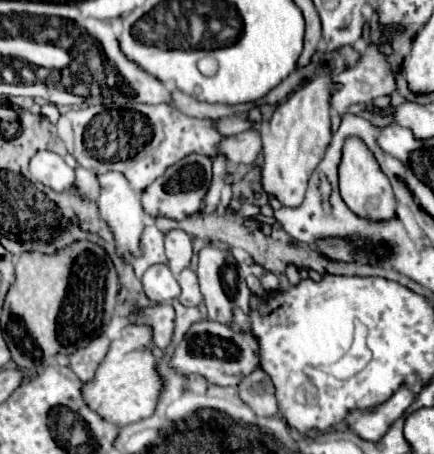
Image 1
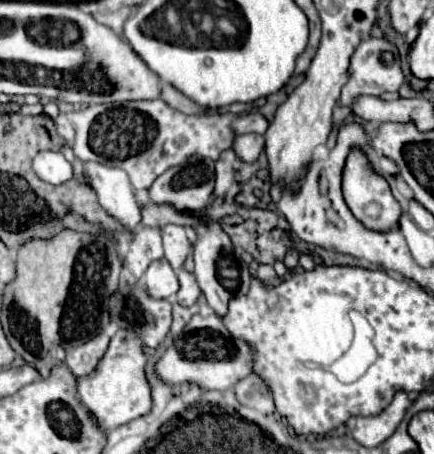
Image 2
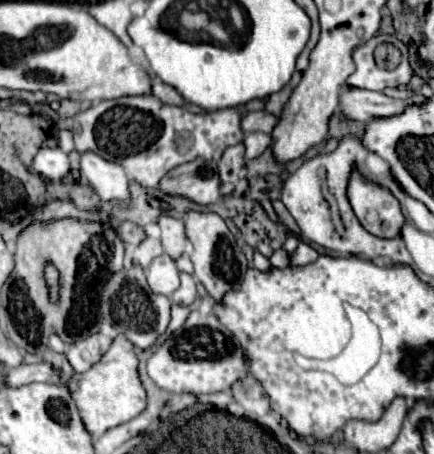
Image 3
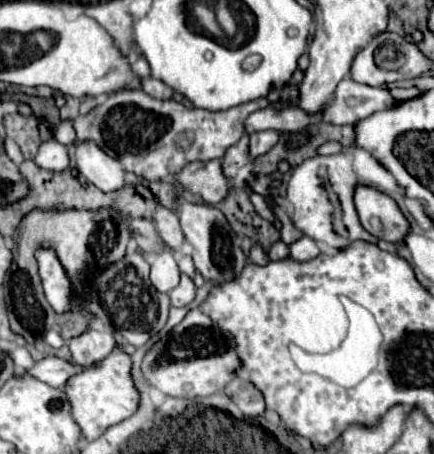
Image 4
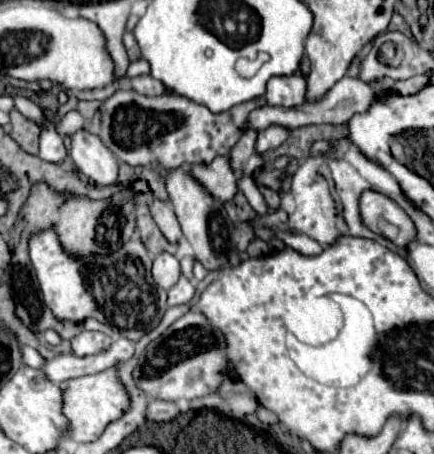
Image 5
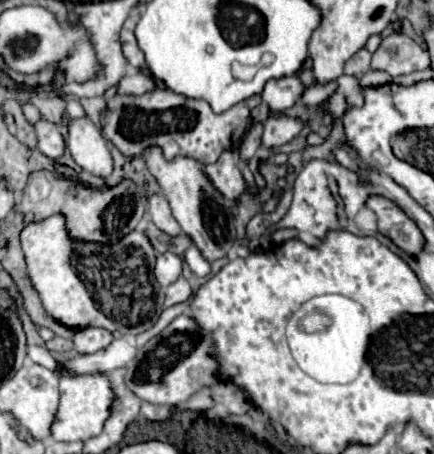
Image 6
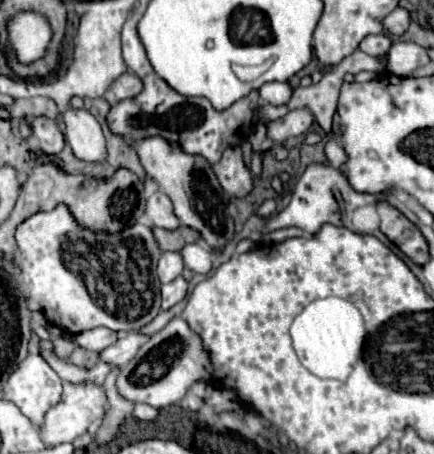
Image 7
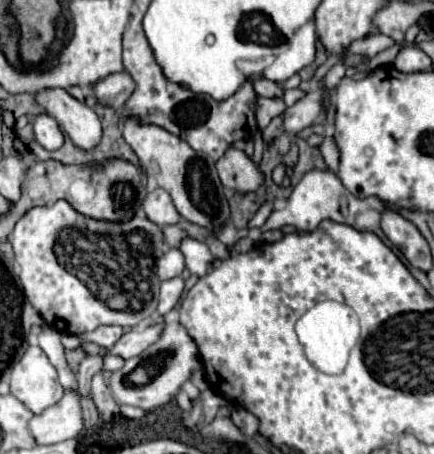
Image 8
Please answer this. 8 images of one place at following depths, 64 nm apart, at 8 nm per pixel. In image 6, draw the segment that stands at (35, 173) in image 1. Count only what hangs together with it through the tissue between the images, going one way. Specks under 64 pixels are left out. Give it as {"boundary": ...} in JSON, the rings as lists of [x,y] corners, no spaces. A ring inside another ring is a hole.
{"boundary":[[[38,120],[34,128],[38,134],[38,150],[48,158],[54,158],[54,160],[60,158],[66,150],[66,144],[62,134],[58,132],[58,126],[48,120]]]}

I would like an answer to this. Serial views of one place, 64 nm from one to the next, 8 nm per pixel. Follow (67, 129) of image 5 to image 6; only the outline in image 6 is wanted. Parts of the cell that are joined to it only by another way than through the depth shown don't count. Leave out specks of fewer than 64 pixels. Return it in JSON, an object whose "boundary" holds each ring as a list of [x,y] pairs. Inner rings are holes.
{"boundary":[[[70,98],[70,100],[68,100],[66,116],[68,116],[68,120],[78,120],[78,118],[84,118],[84,110],[82,110],[82,106],[80,106],[80,102],[78,102],[76,98]]]}

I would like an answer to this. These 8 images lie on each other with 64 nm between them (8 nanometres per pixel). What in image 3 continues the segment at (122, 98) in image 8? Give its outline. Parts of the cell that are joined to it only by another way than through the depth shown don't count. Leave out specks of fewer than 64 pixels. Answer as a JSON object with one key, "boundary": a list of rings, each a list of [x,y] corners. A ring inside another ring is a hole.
{"boundary":[[[156,80],[152,84],[152,94],[156,98],[160,98],[164,104],[170,104],[170,106],[180,106],[182,108],[186,104],[186,100],[176,92],[176,88],[172,88],[172,86],[168,86],[168,84],[160,82],[160,80]]]}

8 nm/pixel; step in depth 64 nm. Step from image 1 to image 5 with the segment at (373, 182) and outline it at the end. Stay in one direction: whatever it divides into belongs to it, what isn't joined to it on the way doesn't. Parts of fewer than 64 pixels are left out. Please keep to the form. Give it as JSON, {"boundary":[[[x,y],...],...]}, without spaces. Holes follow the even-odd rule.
{"boundary":[[[364,190],[360,196],[360,216],[366,228],[388,238],[396,246],[408,246],[416,228],[408,214],[388,196],[372,190]]]}

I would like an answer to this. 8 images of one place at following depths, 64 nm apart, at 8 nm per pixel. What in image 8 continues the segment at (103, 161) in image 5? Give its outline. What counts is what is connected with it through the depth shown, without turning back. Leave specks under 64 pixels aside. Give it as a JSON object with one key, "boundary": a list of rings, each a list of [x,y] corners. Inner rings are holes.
{"boundary":[[[44,90],[36,98],[58,120],[76,148],[92,150],[100,144],[102,124],[92,108],[74,100],[66,90]]]}

